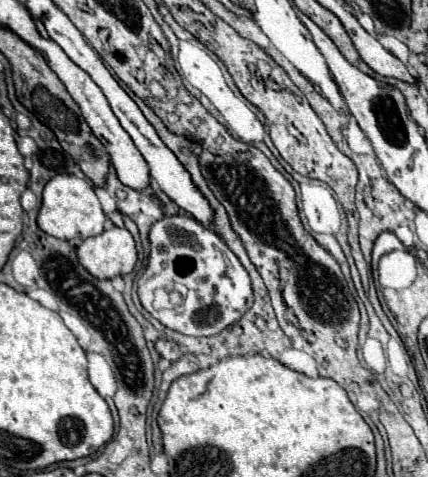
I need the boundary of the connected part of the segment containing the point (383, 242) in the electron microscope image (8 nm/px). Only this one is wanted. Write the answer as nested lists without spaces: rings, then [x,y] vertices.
[[[382,231],[374,243],[374,249],[372,249],[372,271],[376,271],[376,265],[378,265],[378,259],[388,253],[388,251],[394,251],[394,249],[406,249],[400,239],[392,233],[392,231]]]

